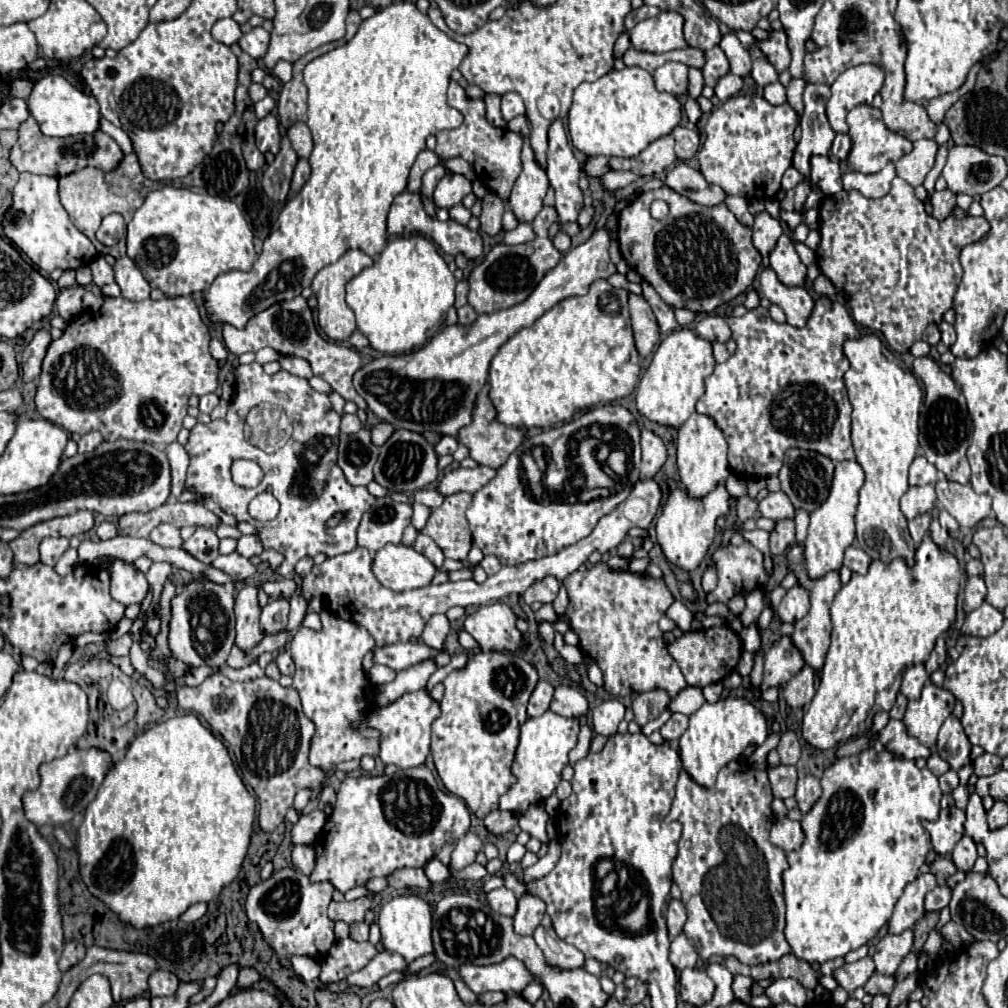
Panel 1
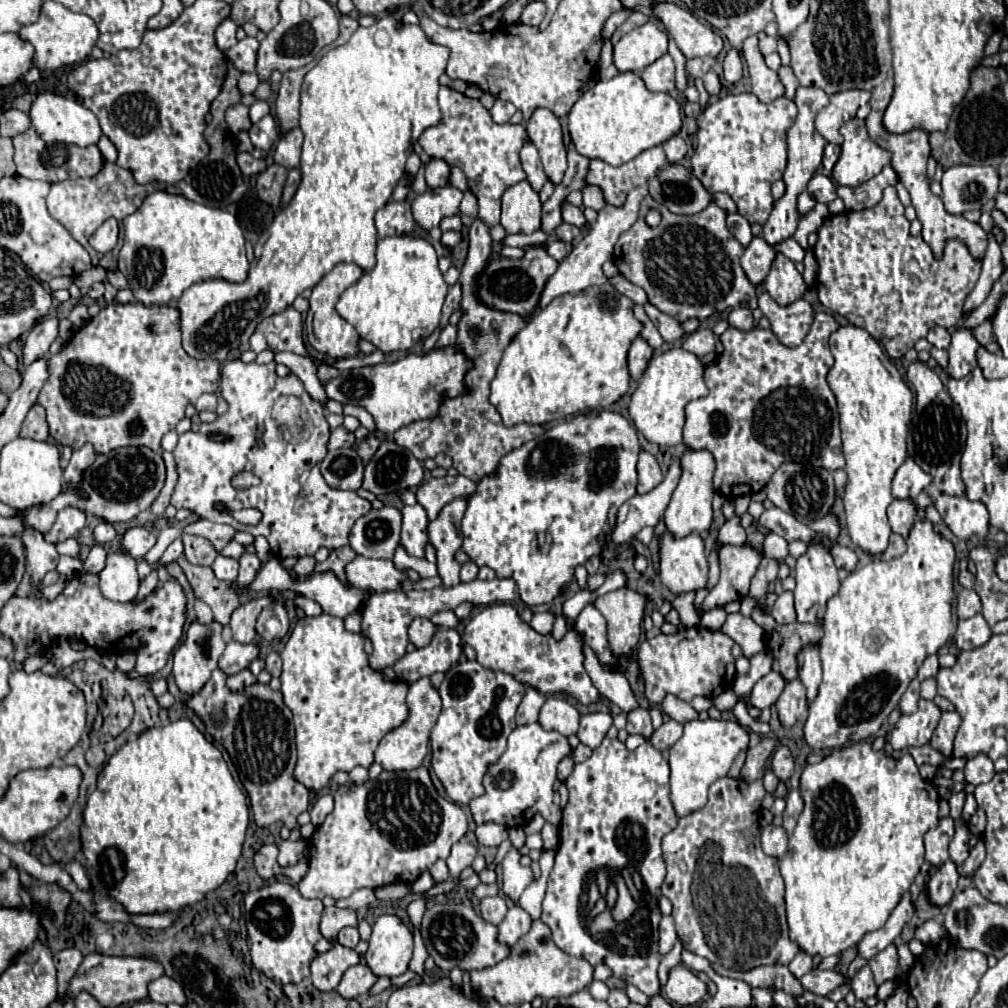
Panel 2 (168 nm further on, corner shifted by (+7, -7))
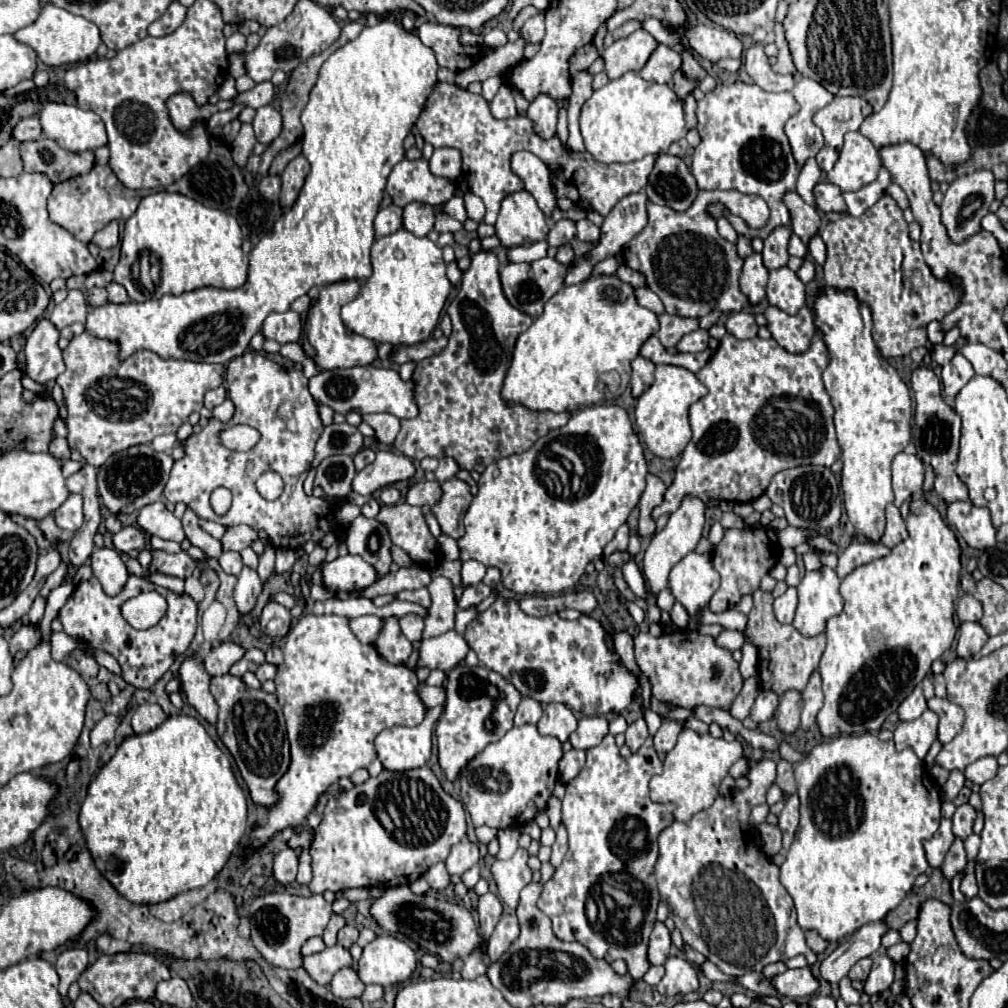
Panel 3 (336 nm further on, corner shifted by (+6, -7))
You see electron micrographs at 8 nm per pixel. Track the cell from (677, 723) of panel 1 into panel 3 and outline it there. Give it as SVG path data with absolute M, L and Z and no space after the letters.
M663 721L663 725L659 727L659 731L653 737L657 753L659 755L665 755L667 751L671 751L675 747L677 737L679 737L681 731L683 731L683 727L677 721Z

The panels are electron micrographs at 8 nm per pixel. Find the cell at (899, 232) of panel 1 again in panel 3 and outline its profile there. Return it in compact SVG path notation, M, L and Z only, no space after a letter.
M883 195L871 209L867 209L861 217L851 217L851 215L845 215L843 219L839 219L839 221L835 221L835 223L827 223L825 225L825 229L821 229L821 239L825 241L825 245L827 245L827 261L825 261L825 265L823 265L823 275L825 275L825 285L829 285L829 287L833 287L833 289L839 289L839 291L847 291L847 289L853 289L855 291L855 295L857 295L857 299L861 301L861 303L869 303L869 309L871 309L871 315L873 315L873 339L875 339L875 343L877 343L877 347L879 347L879 351L881 351L881 355L883 357L903 357L903 355L907 355L911 349L915 349L915 347L923 347L925 343L927 343L927 323L931 323L931 321L941 321L947 313L951 313L955 307L959 307L959 303L961 303L961 299L963 299L963 287L961 287L961 281L959 281L959 287L955 287L949 279L937 279L933 273L931 273L931 269L929 269L929 265L923 261L923 255L921 255L921 247L919 247L919 243L915 243L915 241L911 241L911 237L909 237L909 233L907 233L907 221L903 219L903 211L901 211L901 207L895 203L895 199L891 197L891 195Z

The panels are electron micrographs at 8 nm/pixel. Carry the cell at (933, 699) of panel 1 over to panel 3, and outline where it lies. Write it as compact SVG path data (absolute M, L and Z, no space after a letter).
M925 709L921 717L913 721L901 721L897 729L893 731L895 735L895 747L899 751L903 749L913 749L919 759L923 759L931 747L931 743L937 739L937 721L939 717L931 711Z

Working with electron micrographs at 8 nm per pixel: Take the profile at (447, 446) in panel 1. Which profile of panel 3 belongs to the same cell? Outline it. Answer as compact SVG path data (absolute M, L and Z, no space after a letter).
M445 457L445 459L439 459L439 467L435 469L435 477L437 477L437 481L443 483L447 479L453 479L457 471L459 471L459 465L451 457Z

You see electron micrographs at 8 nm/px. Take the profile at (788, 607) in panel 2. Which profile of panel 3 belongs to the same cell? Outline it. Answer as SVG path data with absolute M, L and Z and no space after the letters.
M789 587L781 597L775 599L775 617L781 623L793 623L793 615L795 615L795 607L797 607L797 591L795 587Z

